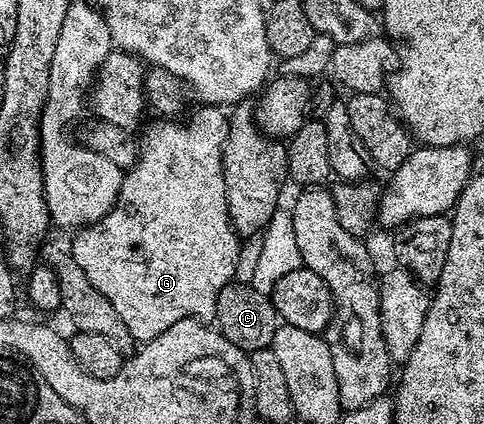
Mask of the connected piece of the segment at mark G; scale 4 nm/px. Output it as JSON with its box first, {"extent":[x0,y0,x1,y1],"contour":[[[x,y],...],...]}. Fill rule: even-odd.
{"extent":[71,105,242,343],"contour":[[[206,105],[197,110],[197,113],[185,125],[176,125],[180,123],[172,119],[156,119],[148,130],[147,128],[143,130],[144,138],[141,136],[138,141],[140,157],[136,160],[135,167],[124,173],[124,182],[118,191],[116,206],[102,220],[95,221],[94,224],[79,230],[71,238],[72,256],[85,271],[90,283],[114,305],[114,310],[118,311],[119,318],[126,323],[136,343],[143,343],[162,335],[162,331],[166,331],[166,327],[174,327],[178,319],[195,317],[197,321],[211,322],[216,316],[218,291],[222,291],[222,287],[226,287],[228,282],[237,276],[236,268],[240,265],[242,238],[232,226],[232,220],[228,214],[226,183],[224,182],[224,144],[228,134],[229,114],[223,108],[214,105]]]}

